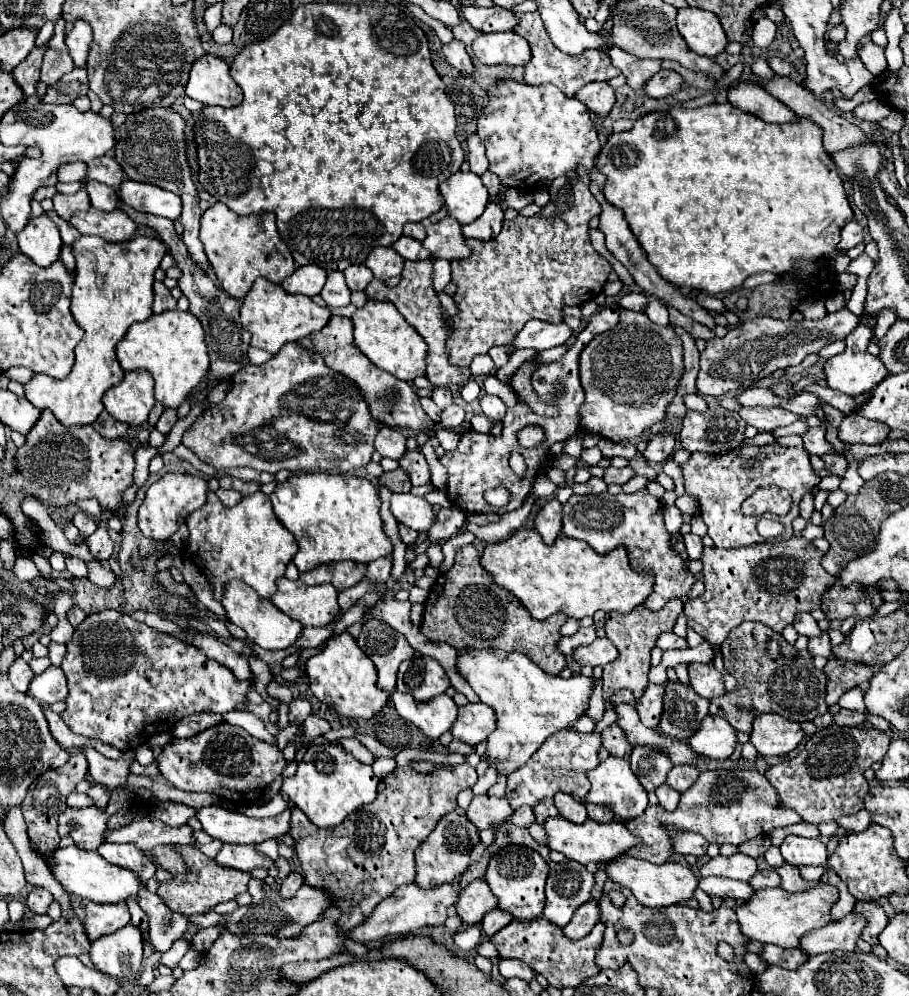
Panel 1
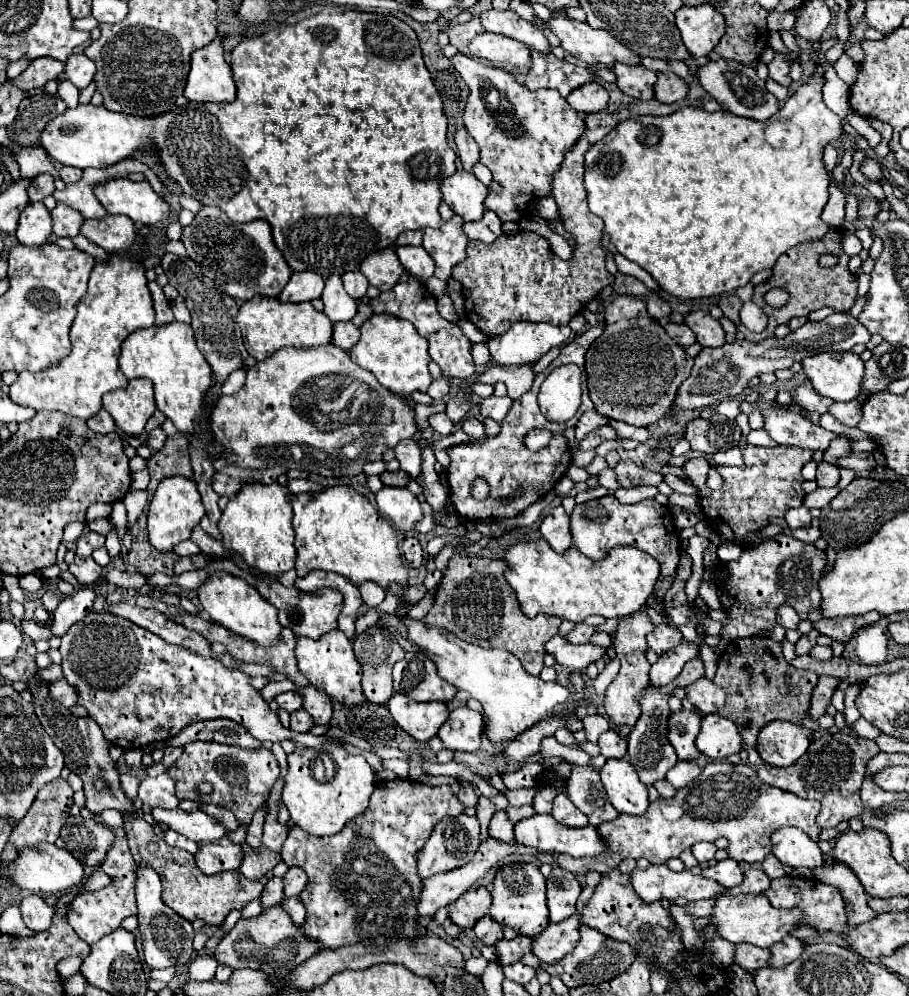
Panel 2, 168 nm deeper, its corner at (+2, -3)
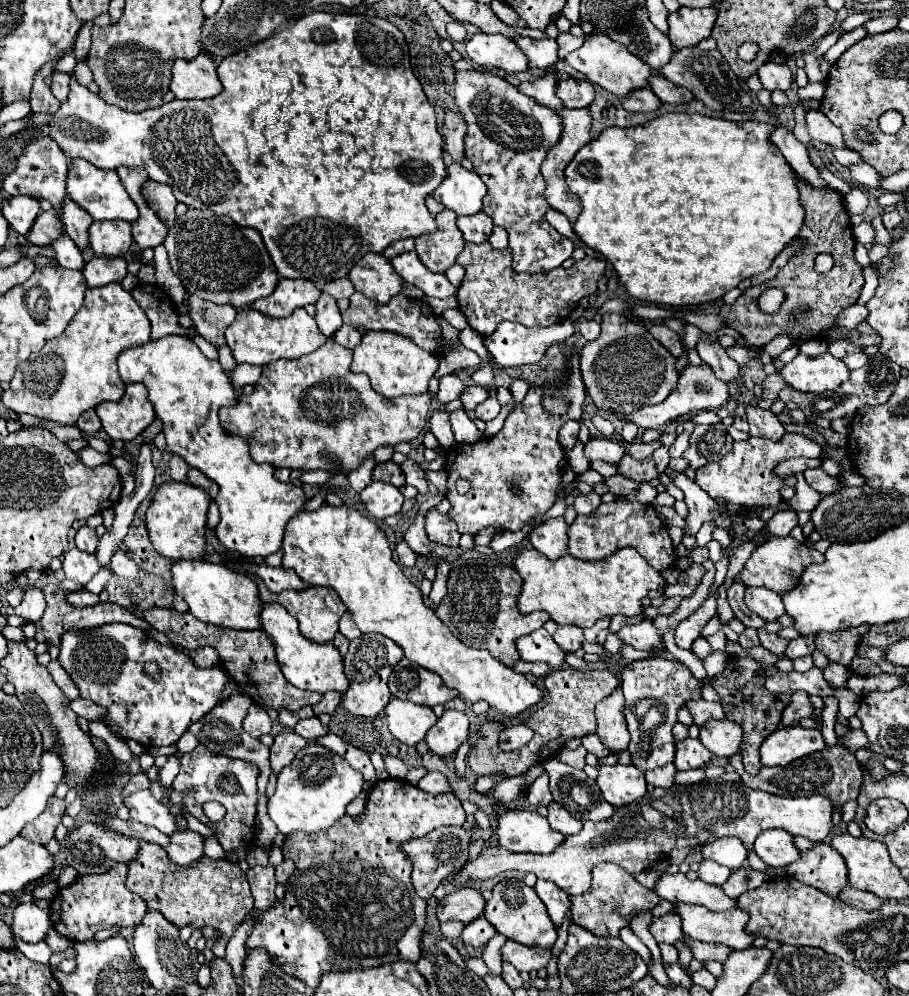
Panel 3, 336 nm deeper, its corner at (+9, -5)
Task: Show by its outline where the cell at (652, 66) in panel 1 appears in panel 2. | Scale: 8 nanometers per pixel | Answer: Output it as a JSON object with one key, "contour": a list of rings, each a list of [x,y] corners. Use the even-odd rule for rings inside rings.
{"contour":[[[616,65],[614,73],[616,85],[620,87],[622,93],[640,101],[654,99],[656,73],[652,73],[650,69],[644,69],[642,65],[636,65],[636,69],[632,69],[630,65]]]}

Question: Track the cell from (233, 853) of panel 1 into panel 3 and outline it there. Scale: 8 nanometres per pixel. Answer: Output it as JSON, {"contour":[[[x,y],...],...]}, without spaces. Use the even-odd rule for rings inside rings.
{"contour":[[[175,831],[171,835],[171,845],[165,849],[169,859],[177,865],[189,865],[203,859],[203,837],[195,831]]]}

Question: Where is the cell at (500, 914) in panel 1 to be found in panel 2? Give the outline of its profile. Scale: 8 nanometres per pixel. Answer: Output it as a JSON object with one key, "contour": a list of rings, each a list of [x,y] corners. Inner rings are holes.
{"contour":[[[484,915],[482,919],[476,921],[474,925],[474,933],[476,937],[484,943],[484,945],[494,945],[496,941],[500,941],[504,935],[502,935],[502,925],[492,921],[490,915]]]}

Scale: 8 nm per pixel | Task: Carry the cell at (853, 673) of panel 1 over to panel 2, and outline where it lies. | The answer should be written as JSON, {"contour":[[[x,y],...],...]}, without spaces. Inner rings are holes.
{"contour":[[[828,675],[818,677],[818,685],[812,691],[810,709],[808,709],[810,719],[818,719],[826,713],[826,705],[830,703],[830,697],[832,697],[834,689],[838,687],[838,683],[840,683],[840,679],[836,679],[836,677],[828,677]]]}

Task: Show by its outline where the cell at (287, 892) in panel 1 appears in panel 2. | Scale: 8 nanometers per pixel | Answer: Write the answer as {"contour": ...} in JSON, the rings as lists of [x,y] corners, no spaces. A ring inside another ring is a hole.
{"contour":[[[290,867],[282,879],[284,879],[284,897],[296,897],[304,891],[306,873],[302,867]]]}

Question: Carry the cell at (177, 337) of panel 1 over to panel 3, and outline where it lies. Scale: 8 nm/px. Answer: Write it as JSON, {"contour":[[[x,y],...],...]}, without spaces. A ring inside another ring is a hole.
{"contour":[[[165,335],[157,341],[125,349],[119,355],[119,373],[125,385],[143,383],[147,387],[155,415],[163,421],[167,449],[219,485],[215,497],[221,511],[221,521],[215,529],[217,539],[229,551],[237,551],[245,559],[265,559],[277,553],[281,549],[285,523],[297,515],[309,499],[305,499],[303,487],[277,481],[273,477],[275,467],[267,463],[257,465],[249,455],[249,443],[245,439],[231,437],[221,429],[217,411],[219,407],[231,407],[237,393],[219,361],[209,361],[199,347],[183,335]]]}

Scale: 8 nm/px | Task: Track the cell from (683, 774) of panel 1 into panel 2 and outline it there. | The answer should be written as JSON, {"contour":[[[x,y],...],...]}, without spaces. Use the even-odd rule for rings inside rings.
{"contour":[[[678,761],[668,773],[666,773],[666,781],[670,781],[676,789],[688,785],[690,781],[694,781],[698,775],[702,773],[702,769],[692,763],[692,761]]]}

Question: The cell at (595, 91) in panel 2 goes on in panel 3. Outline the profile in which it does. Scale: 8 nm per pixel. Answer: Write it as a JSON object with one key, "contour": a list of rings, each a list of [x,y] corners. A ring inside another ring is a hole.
{"contour":[[[563,79],[557,85],[557,95],[563,101],[565,109],[583,109],[589,107],[595,99],[595,87],[589,81]]]}

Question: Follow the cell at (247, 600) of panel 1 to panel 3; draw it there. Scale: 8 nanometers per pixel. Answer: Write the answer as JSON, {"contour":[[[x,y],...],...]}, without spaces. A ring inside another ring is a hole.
{"contour":[[[177,561],[171,567],[173,587],[179,597],[189,605],[193,613],[203,623],[229,627],[229,629],[261,629],[261,611],[263,603],[259,601],[257,587],[249,577],[239,575],[227,569],[223,563],[205,563],[205,561]]]}

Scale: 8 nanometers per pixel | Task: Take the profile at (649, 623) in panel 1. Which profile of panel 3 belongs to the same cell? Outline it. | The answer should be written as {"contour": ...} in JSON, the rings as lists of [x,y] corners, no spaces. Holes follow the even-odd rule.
{"contour":[[[615,687],[613,695],[595,707],[597,735],[601,737],[601,743],[611,751],[621,751],[629,745],[629,731],[625,727],[625,715],[621,715],[621,707],[625,707],[621,687]]]}

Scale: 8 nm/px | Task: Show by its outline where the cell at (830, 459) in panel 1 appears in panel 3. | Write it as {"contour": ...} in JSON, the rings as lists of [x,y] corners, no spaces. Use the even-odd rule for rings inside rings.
{"contour":[[[807,469],[803,477],[809,483],[809,487],[813,487],[821,495],[831,495],[839,489],[839,481],[835,477],[829,477],[823,469]]]}

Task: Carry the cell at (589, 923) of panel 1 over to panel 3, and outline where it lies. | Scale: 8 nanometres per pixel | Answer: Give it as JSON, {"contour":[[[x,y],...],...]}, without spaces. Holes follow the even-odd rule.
{"contour":[[[505,941],[505,945],[501,947],[501,955],[503,961],[511,963],[517,967],[517,971],[527,971],[531,973],[533,969],[539,971],[543,967],[547,967],[547,963],[551,961],[551,949],[543,949],[543,947],[525,947],[523,943],[517,941]]]}

